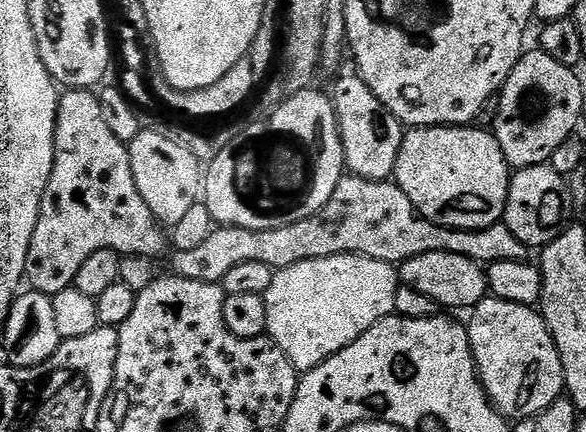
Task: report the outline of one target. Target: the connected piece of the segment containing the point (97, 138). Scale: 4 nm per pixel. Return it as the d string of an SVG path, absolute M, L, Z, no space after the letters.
M83 88L66 91L57 101L55 162L39 206L39 222L35 226L35 234L31 234L31 246L27 250L25 280L28 287L51 298L64 288L74 287L79 266L83 266L91 254L99 254L99 250L115 250L122 258L157 258L165 244L167 248L166 229L157 223L151 210L147 210L147 202L143 202L139 186L135 186L135 174L131 174L131 158L126 141L111 134L111 126L107 126L107 118L103 118L98 93Z

